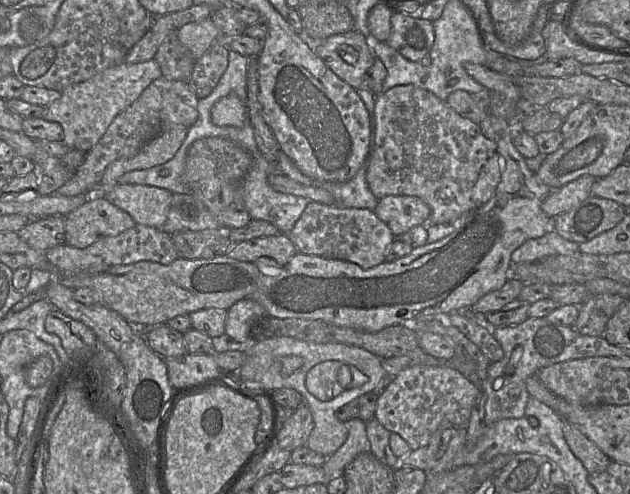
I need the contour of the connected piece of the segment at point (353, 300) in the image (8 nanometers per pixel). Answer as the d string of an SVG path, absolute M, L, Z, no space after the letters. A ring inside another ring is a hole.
M491 116L492 128L495 131L495 143L498 147L498 152L501 155L502 163L502 175L499 184L493 196L482 206L470 212L468 215L462 216L457 221L451 223L454 225L455 230L448 236L437 240L432 243L426 243L422 246L412 248L411 252L393 261L384 261L372 268L364 269L359 265L338 259L323 258L316 255L309 255L297 252L288 263L280 266L274 259L270 257L259 257L254 263L258 268L258 278L256 283L256 289L251 293L250 298L259 303L265 314L276 318L304 318L312 320L322 320L324 322L341 326L352 328L362 332L374 333L378 332L388 326L394 326L398 324L408 324L413 322L419 317L425 316L435 316L438 314L451 314L457 312L460 309L469 309L484 295L501 288L511 275L512 262L511 254L515 249L517 249L526 240L539 238L546 234L552 228L552 219L547 216L542 208L542 202L549 195L552 189L541 182L536 173L531 171L527 164L525 158L518 152L518 150L513 145L513 137L516 134L517 129L510 120L504 120L502 118L497 118Z

